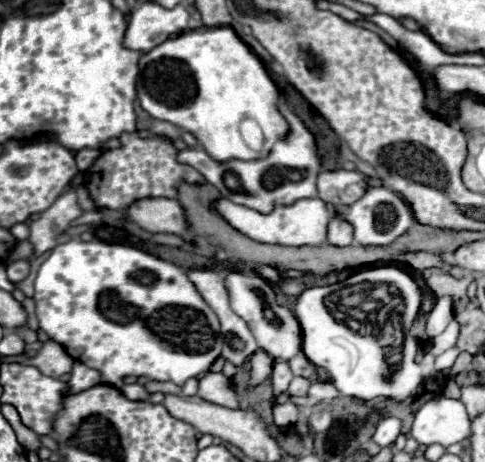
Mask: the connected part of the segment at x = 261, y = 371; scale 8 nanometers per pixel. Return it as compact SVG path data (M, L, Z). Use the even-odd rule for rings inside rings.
M257 350L251 358L251 378L249 378L249 386L257 386L263 380L269 378L273 368L273 358L269 354L265 354L265 350Z

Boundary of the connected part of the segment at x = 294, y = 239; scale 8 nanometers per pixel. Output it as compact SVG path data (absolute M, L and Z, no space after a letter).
M221 198L215 204L217 212L239 232L245 236L257 240L257 242L267 242L267 244L281 244L281 246L319 246L321 242L327 240L327 224L329 224L329 210L325 202L319 198L309 198L295 202L293 206L277 206L271 214L257 214L255 210L249 210L247 206L239 206L229 202L227 198Z

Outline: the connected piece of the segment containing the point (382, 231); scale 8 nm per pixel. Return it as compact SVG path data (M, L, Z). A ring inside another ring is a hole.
M385 186L369 188L363 198L359 198L347 208L345 220L351 222L351 226L355 228L355 242L361 246L387 246L399 236L403 236L415 222L413 212L403 202L403 198Z

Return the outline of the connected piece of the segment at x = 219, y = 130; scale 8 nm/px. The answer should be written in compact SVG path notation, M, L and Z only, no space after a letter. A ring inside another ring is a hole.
M231 26L195 28L169 38L141 56L139 70L137 98L143 110L157 120L167 120L191 132L217 162L257 160L263 150L289 134L289 124L277 108L279 90L275 82L261 58ZM247 118L259 124L259 132L253 132L253 142L259 142L259 150L253 150L245 138L243 120Z

